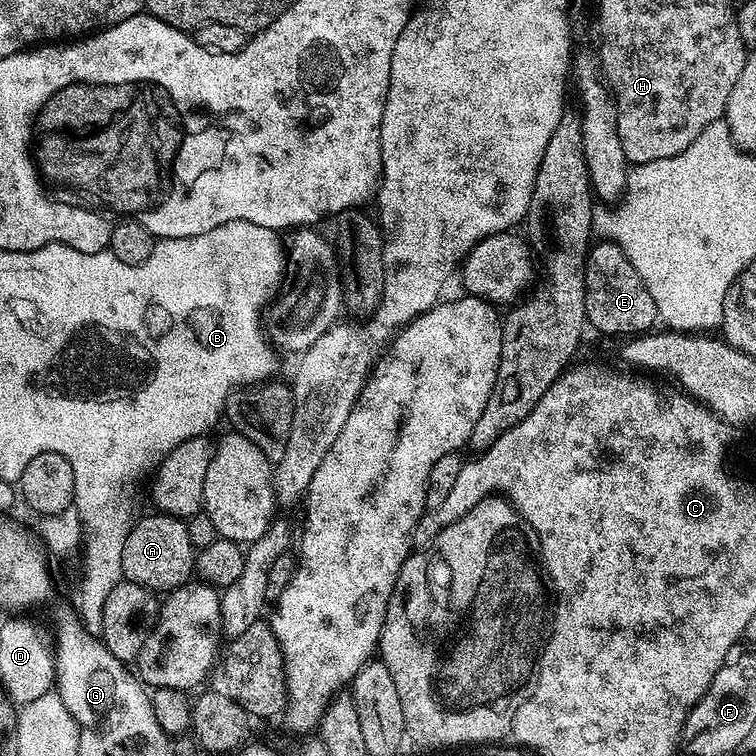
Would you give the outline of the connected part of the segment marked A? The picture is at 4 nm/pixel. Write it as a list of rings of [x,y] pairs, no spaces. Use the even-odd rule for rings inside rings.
[[[163,514],[153,515],[142,520],[137,519],[128,531],[126,543],[120,548],[120,573],[123,579],[134,582],[148,591],[166,594],[189,581],[194,570],[195,551],[190,542],[187,523],[183,519]]]

